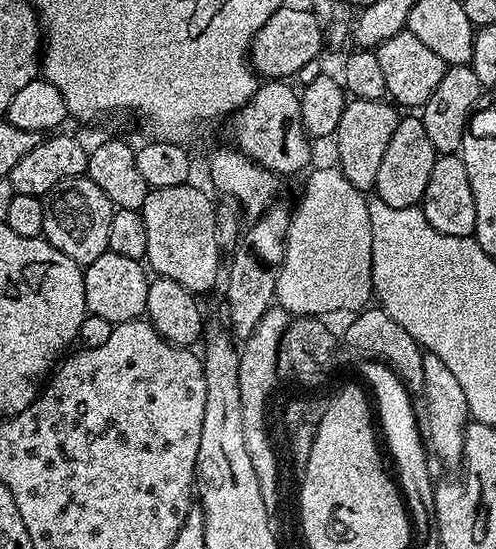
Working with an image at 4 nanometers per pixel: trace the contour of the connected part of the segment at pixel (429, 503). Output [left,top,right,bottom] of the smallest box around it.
[359,360,435,531]

